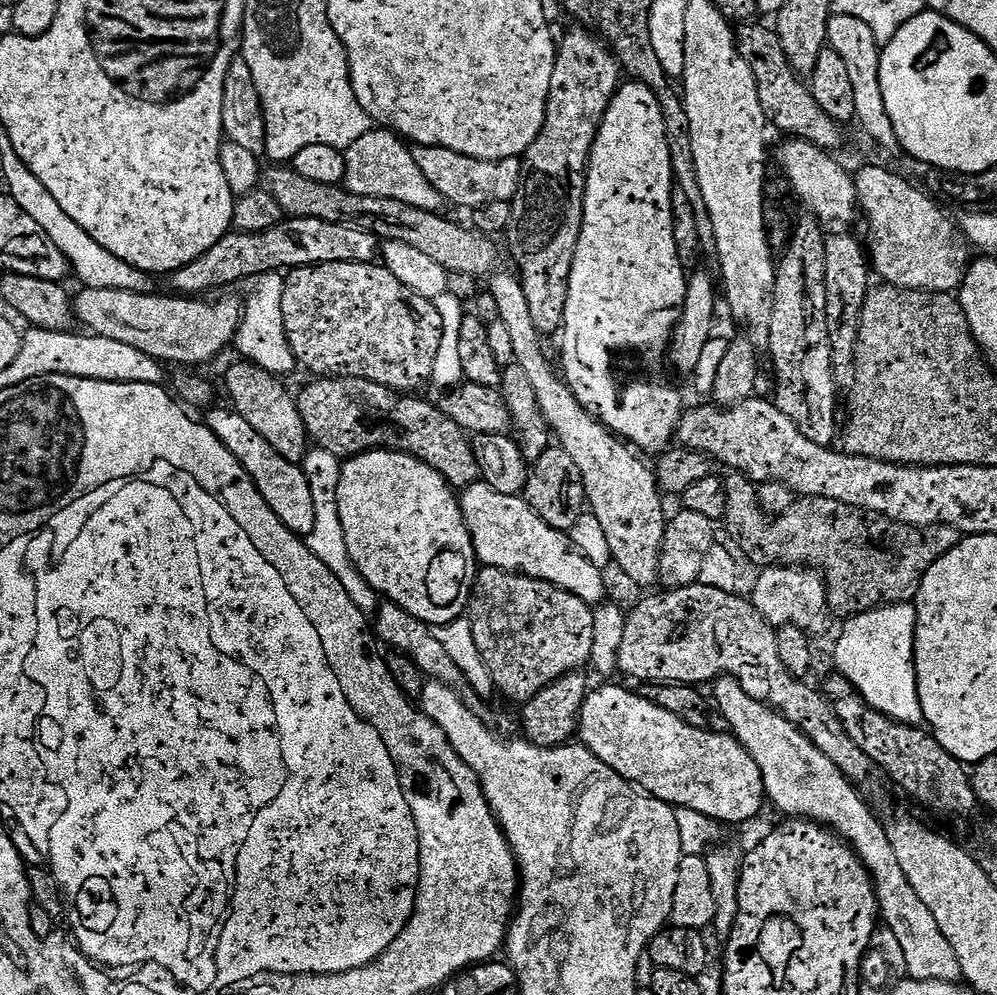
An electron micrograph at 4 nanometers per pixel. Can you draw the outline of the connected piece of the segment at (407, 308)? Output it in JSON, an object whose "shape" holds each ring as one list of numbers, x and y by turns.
{"shape":[[330,262,329,264,315,264,309,268,294,268,284,276,284,293,282,294,282,322,286,326,286,338,288,345,294,355,296,363,301,369,309,368,310,371,316,372,320,378,351,378,354,380,369,380,378,382,387,388,395,388,397,392,405,394,416,390,419,384,428,384,432,378,434,370,434,360,437,357,439,343,442,340,442,319,439,316,433,301,422,298,414,294,390,270,384,267,383,263,373,262,370,264,355,264,354,262]]}

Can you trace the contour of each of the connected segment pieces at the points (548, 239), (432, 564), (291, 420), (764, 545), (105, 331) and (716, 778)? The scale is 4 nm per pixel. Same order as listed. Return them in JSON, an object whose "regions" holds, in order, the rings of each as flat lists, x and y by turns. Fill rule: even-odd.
{"regions":[[[572,26,564,37,559,37,554,78,550,78,550,94,546,102,546,118,538,138,534,138,520,160,520,185,510,201,510,226,506,233,508,252,516,263,515,271,519,275,522,290,526,292,531,318,544,338,548,338,551,332,559,333,564,326,570,270,582,230,584,187,588,177,590,150,594,146,602,118,621,83,622,69,616,61,616,55,595,32,583,26]],[[377,448,374,452,347,457,341,463,338,478,338,518,342,518,342,531,346,533,346,550,350,550,350,562,354,562,358,574,366,578,366,582,375,590,377,597,383,598,389,604,402,606,402,610,414,614,414,618,429,626,449,624,465,615,468,601,472,598,472,585,476,583,478,571,476,551,460,509,457,493,444,481,442,474,438,474,429,464,405,452,391,452,389,448]],[[239,362,232,364,228,368,228,373,224,376,224,388,228,391,231,407,239,416,246,418,282,458,291,464,303,465,304,457,310,451,310,441,308,431,302,422,302,414,298,414,295,395,284,385,285,381,274,375,273,372,262,370,262,366]],[[729,471,727,475,723,477,724,489,726,490,726,514,722,524,723,527,728,527,729,534,740,543,740,548,744,551,741,552,743,559,749,560,760,570,765,568,794,568,797,566,807,566,809,569,819,570,826,577,828,586,827,611,840,616,839,618,851,618,863,612,868,612,872,608,882,608,886,604,907,604,915,601,916,595,920,592,922,578,926,574,926,570,930,570,930,566,934,566,934,562,938,562,938,558,942,558,950,550,954,550,954,546,958,546,962,539,962,534,957,528,951,528,945,524,935,524,929,528,915,528,909,524,886,518,877,512,867,512,864,508,846,506,846,502,834,502,834,498,822,498,821,496,800,496,784,513,777,515,775,518,769,518,760,508,758,494,756,493,757,485,740,472]],[[85,287,79,291,72,300,72,310,91,335,134,346,134,350,142,350,142,354,165,365,208,364,235,341,236,331,240,329,242,304,232,296,206,304,205,299,181,298,176,294,156,296,152,292]],[[608,684,605,688,593,687,584,699,580,711,578,740,595,756,602,758,602,762,606,762,610,770,617,772,641,792,676,808,698,810,698,814,706,814,706,818,718,820,724,826,744,824,766,808,762,770,758,770,758,762,750,758,748,751,739,744,735,736,724,730,712,731,690,726,682,718,670,714,670,710,662,710,662,706,646,702,633,689,631,692,628,688]]]}

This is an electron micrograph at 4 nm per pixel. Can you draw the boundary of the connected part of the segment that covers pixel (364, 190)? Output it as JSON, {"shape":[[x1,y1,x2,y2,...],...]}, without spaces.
{"shape":[[379,126,362,134,362,138,358,138,358,142,354,142,344,152,342,184,354,194,370,198,394,198,398,202,406,202,406,206,418,206,418,210,440,212,446,204,442,194,438,194,438,190,426,182,422,170,418,170,409,145,395,132]]}

